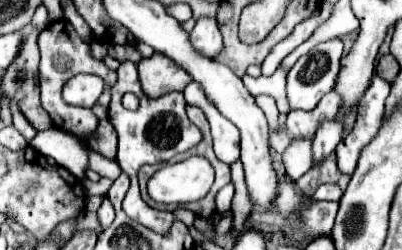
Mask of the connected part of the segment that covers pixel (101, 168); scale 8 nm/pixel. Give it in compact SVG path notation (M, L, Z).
M91 152L91 156L89 156L89 168L95 170L99 176L105 176L105 178L111 178L111 180L115 180L121 174L119 164L115 160L109 160L109 158L101 156L99 152Z

